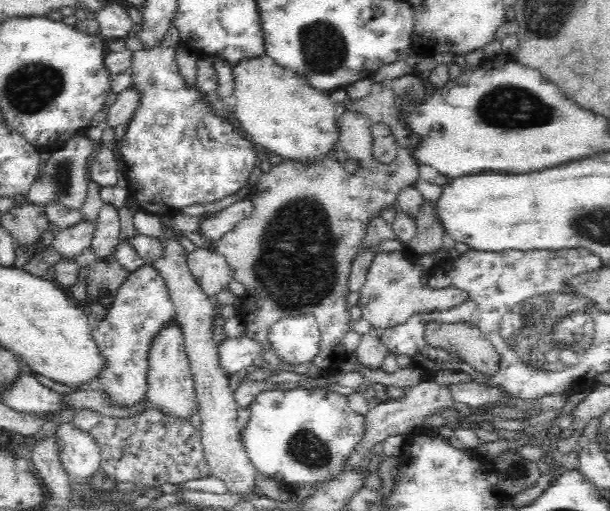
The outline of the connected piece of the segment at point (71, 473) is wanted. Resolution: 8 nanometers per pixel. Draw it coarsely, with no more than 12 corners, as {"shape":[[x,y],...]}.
{"shape":[[73,422],[58,425],[58,456],[67,479],[100,469],[100,447]]}

